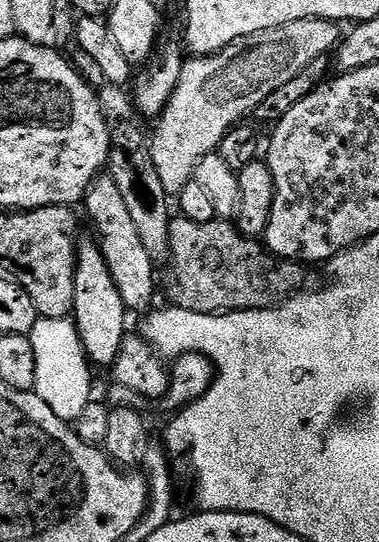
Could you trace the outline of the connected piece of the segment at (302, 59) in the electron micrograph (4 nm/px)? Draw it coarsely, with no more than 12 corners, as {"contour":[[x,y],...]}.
{"contour":[[302,16],[185,59],[151,129],[169,194],[342,39]]}

